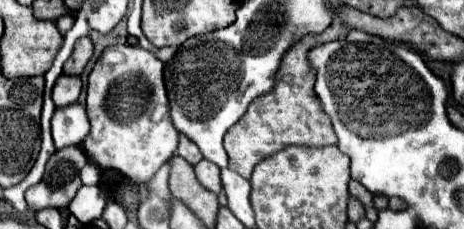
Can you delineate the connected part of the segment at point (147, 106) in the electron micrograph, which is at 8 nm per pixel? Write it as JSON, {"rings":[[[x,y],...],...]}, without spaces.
{"rings":[[[114,45],[102,53],[88,77],[86,109],[92,131],[82,147],[100,169],[120,171],[140,189],[178,149],[178,131],[170,123],[162,69],[164,63],[154,53],[142,47]]]}

